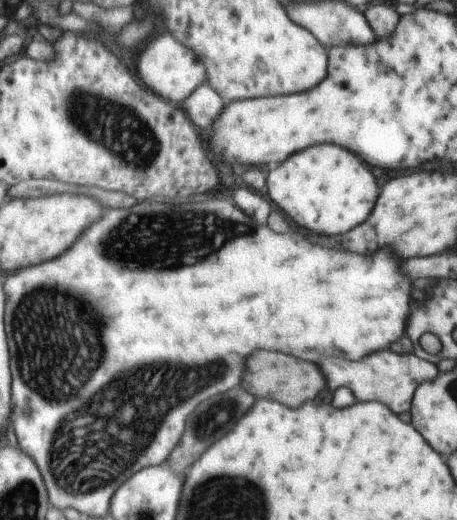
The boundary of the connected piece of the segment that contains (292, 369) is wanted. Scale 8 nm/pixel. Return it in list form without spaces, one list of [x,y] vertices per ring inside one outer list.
[[[256,350],[252,358],[248,358],[248,386],[254,398],[270,398],[282,402],[288,408],[298,408],[306,400],[314,400],[316,394],[324,388],[324,376],[318,366],[312,362],[302,362],[286,354],[274,354],[266,350]]]

